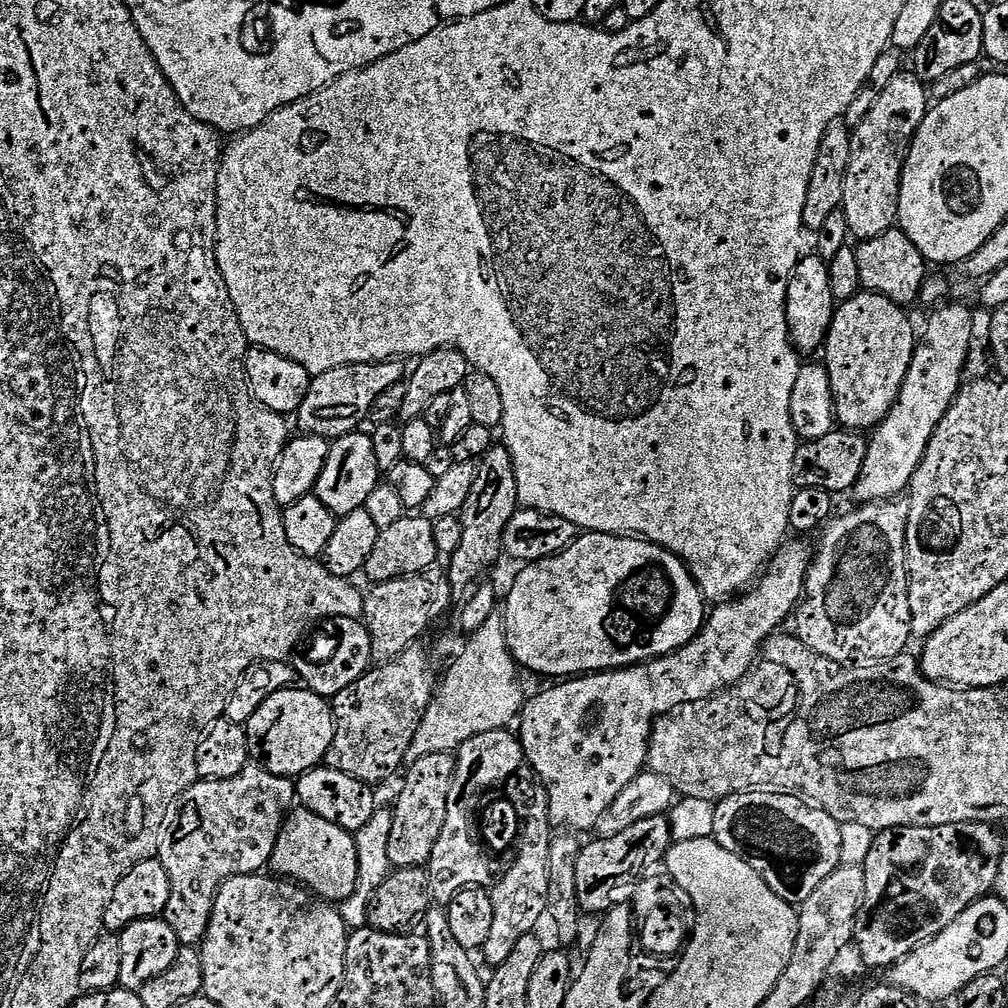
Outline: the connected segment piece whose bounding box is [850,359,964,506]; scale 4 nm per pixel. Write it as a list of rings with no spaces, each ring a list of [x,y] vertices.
[[[927,359],[923,361],[924,373],[920,376],[920,385],[912,393],[909,391],[897,403],[892,413],[879,427],[873,429],[869,437],[862,471],[855,487],[850,490],[853,503],[863,506],[880,503],[881,500],[893,500],[908,490],[911,478],[923,460],[936,428],[935,424],[928,422],[930,416],[936,416],[938,422],[938,418],[942,418],[942,412],[947,412],[946,406],[951,406],[950,398],[956,396],[954,390],[961,388],[958,382],[958,368],[964,367],[960,364],[932,364]]]

